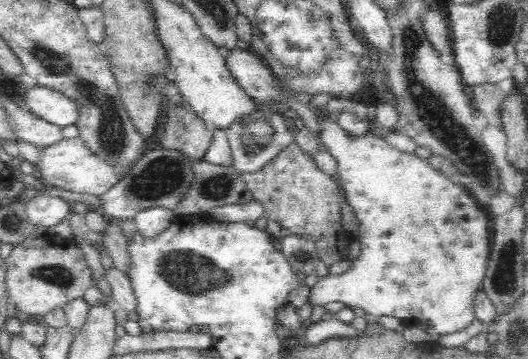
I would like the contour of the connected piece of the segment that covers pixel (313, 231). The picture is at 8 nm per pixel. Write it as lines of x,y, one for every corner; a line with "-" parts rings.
296,142
291,143
280,152
280,155
271,161
259,172
242,174
247,189
252,192
253,199
263,203
265,217
280,223
283,233
289,232
314,241
319,257
324,264
330,266
338,261
348,259
349,246
354,237
350,233
344,232
340,216
340,201
338,192
340,184
332,176
328,176
322,171
316,162
316,154
304,151

